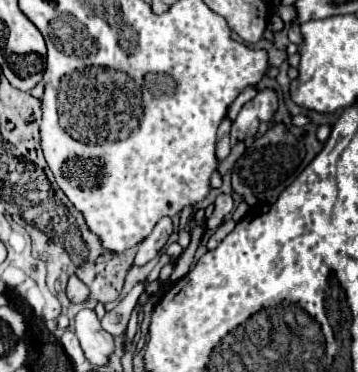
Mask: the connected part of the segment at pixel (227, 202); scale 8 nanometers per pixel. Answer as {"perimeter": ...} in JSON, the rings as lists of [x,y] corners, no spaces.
{"perimeter":[[[220,194],[214,202],[214,211],[207,221],[208,230],[217,228],[224,217],[234,210],[233,197],[230,194]]]}

